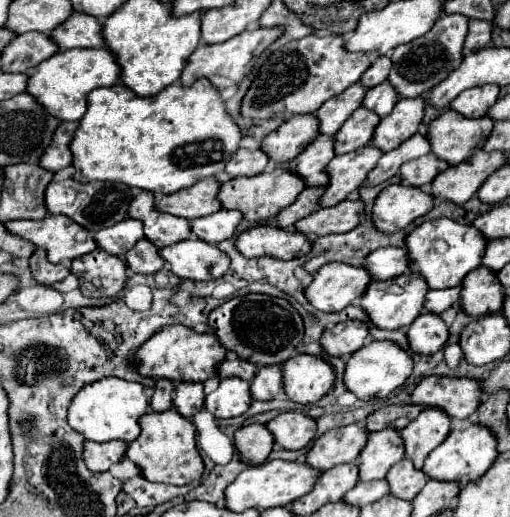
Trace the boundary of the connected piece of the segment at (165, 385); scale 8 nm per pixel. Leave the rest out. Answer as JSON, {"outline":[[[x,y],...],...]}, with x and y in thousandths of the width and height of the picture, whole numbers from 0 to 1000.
{"outline":[[[310,731],[302,747],[302,762],[294,770],[294,789],[302,797],[322,797],[337,785],[337,739],[325,731]]]}

